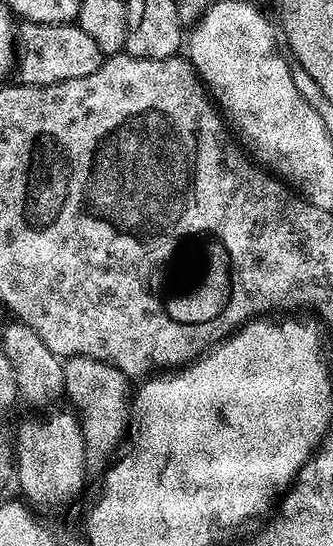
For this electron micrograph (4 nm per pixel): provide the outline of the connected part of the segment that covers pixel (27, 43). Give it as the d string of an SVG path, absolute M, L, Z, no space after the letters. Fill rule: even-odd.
M75 22L19 24L16 31L16 63L19 82L25 87L45 87L62 81L74 81L74 77L87 77L104 64L105 56L97 43Z

